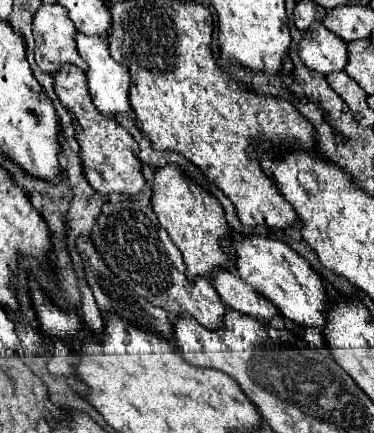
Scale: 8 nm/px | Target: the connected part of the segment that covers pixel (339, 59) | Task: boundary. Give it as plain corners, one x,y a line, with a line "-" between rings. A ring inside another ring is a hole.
313,23
297,47
301,61
307,69
329,75
343,71
347,65
347,43
327,31
321,23

